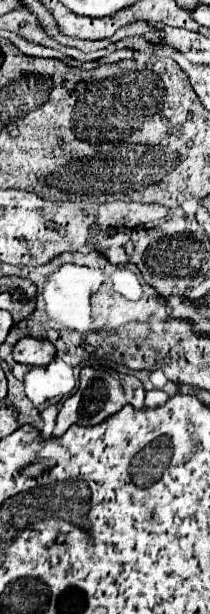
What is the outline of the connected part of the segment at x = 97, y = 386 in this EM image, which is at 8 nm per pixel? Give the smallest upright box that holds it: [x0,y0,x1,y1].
[52,366,144,436]

